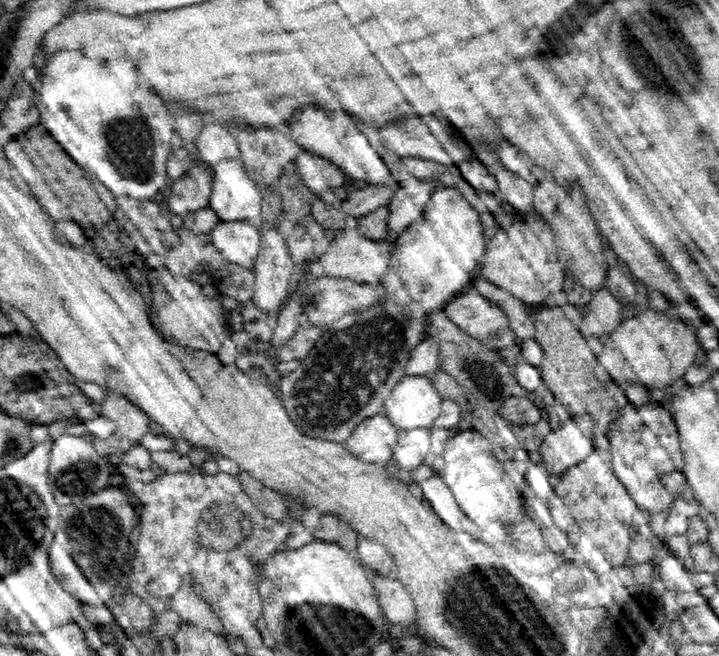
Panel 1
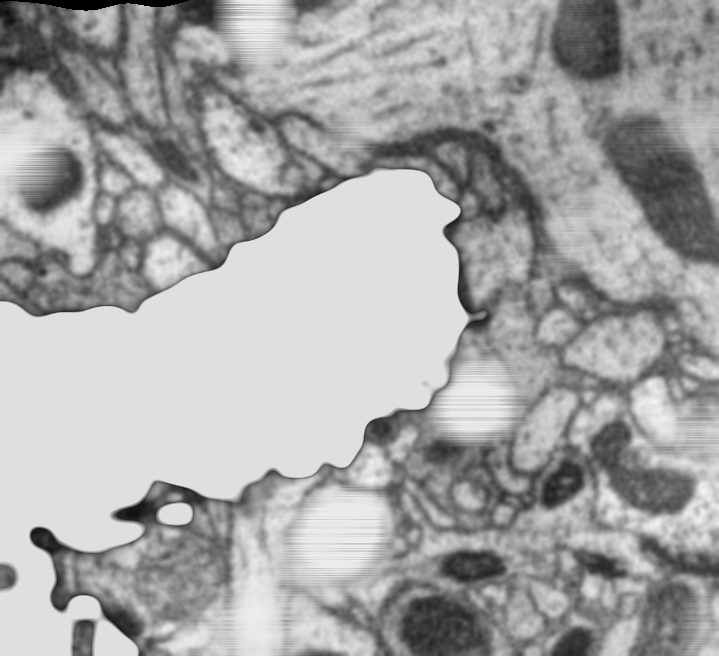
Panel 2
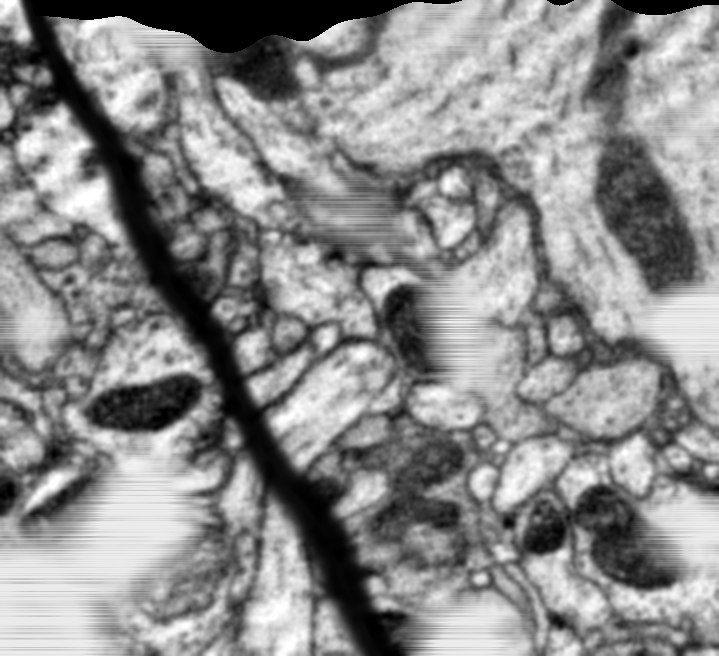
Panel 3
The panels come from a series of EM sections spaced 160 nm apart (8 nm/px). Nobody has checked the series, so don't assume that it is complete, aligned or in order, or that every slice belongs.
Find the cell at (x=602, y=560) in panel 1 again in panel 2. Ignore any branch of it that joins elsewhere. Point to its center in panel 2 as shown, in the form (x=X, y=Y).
(x=451, y=560)

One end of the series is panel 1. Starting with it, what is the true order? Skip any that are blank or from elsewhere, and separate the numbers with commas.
1, 2, 3

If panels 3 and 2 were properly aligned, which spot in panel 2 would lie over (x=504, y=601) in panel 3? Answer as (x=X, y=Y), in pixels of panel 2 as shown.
(x=540, y=538)

